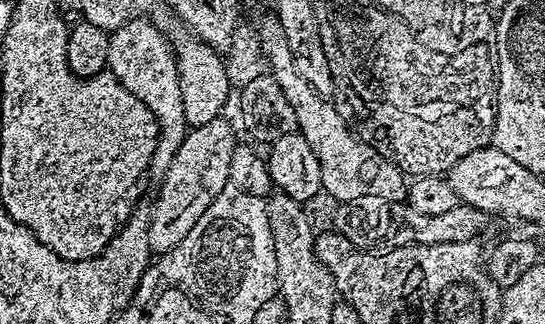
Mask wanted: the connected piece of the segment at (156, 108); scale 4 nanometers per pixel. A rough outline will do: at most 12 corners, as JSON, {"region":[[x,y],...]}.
{"region":[[149,21],[109,38],[108,71],[157,120],[164,176],[187,131],[174,45]]}

